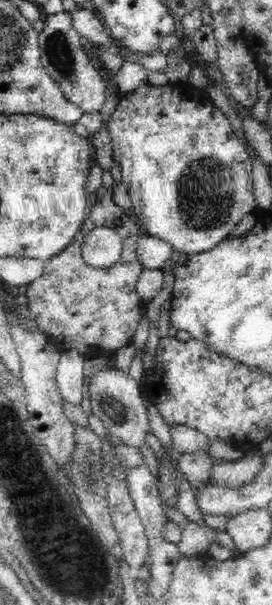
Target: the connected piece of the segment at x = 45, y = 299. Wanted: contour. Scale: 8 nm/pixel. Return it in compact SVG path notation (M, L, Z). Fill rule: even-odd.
M103 183L98 194L96 194L96 200L94 202L88 201L87 208L86 217L79 226L74 240L66 248L62 249L62 252L50 257L50 260L46 260L42 276L27 284L27 295L22 301L29 308L32 317L36 317L36 321L38 321L37 328L45 333L55 345L62 351L78 350L78 353L82 356L87 355L89 352L97 353L98 350L116 351L125 344L132 342L136 328L140 325L146 309L146 302L140 298L136 289L140 273L145 269L140 259L138 259L137 246L141 238L136 228L136 219L132 219L124 213L123 209L113 201L113 197L107 194ZM96 227L113 228L122 239L123 248L120 258L108 268L92 268L84 260L81 253L83 238Z

